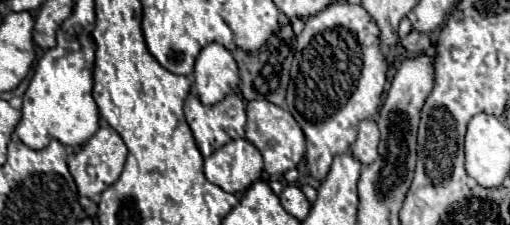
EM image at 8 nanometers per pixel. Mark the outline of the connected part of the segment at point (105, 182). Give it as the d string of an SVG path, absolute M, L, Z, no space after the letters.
M103 124L91 138L89 142L83 144L83 148L69 160L69 172L71 176L75 178L75 184L77 184L77 192L79 196L97 196L101 194L105 188L109 188L111 184L117 182L121 170L123 170L123 164L125 164L125 158L127 158L127 146L125 142L121 140L121 136L107 124Z

